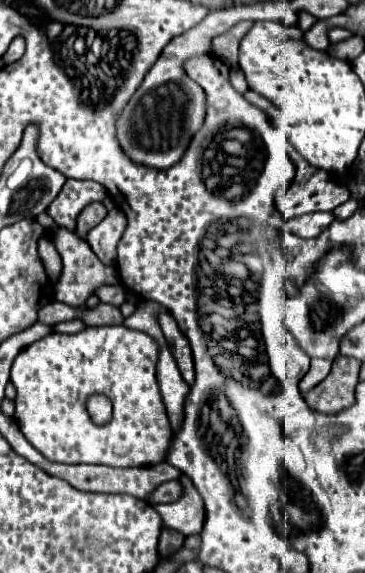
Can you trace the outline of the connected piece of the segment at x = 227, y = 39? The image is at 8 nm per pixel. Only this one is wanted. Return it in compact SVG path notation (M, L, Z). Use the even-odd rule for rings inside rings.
M241 21L237 23L233 29L229 29L225 35L217 37L213 41L213 51L217 57L221 57L221 61L225 61L227 65L235 67L237 65L237 49L239 49L239 41L241 37L253 27L253 21Z

